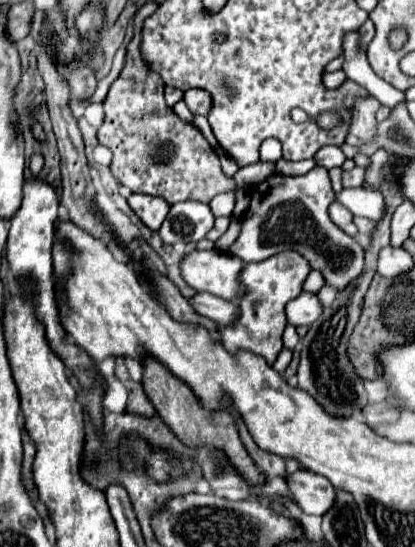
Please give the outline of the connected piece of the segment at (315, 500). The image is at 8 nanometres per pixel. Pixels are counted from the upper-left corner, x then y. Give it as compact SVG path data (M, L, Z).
M297 470L287 476L287 484L305 514L323 516L335 502L333 484L325 476L311 474L309 470Z

